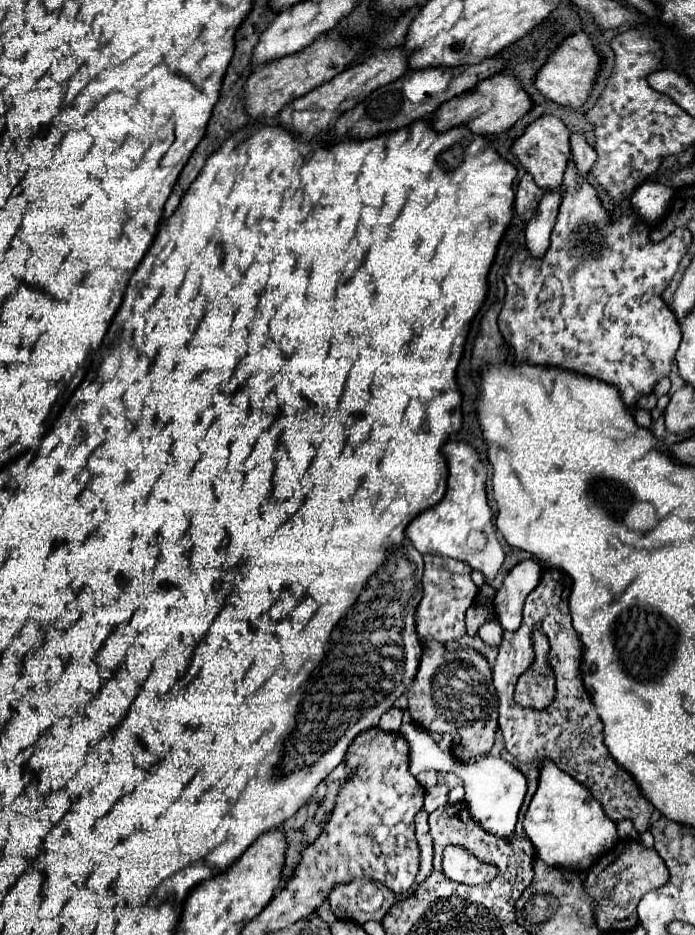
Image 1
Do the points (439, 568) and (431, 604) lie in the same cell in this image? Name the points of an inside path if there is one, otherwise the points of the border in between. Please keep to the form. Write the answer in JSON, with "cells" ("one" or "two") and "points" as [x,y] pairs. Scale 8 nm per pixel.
{"cells":"one","points":[[450,592]]}

